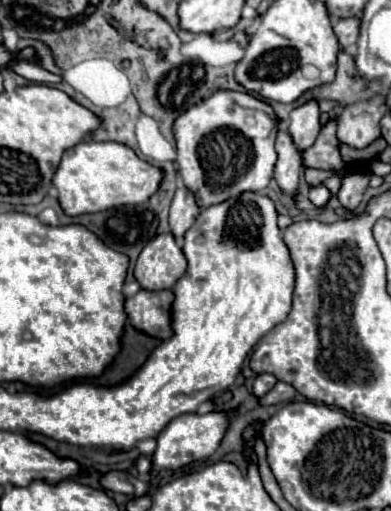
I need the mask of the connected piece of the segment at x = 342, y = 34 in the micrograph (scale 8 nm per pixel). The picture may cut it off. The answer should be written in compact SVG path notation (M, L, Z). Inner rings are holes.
M356 16L332 18L332 26L334 26L334 34L338 36L340 44L346 50L352 50L354 44L358 42L358 36L360 36L360 18L356 18Z

